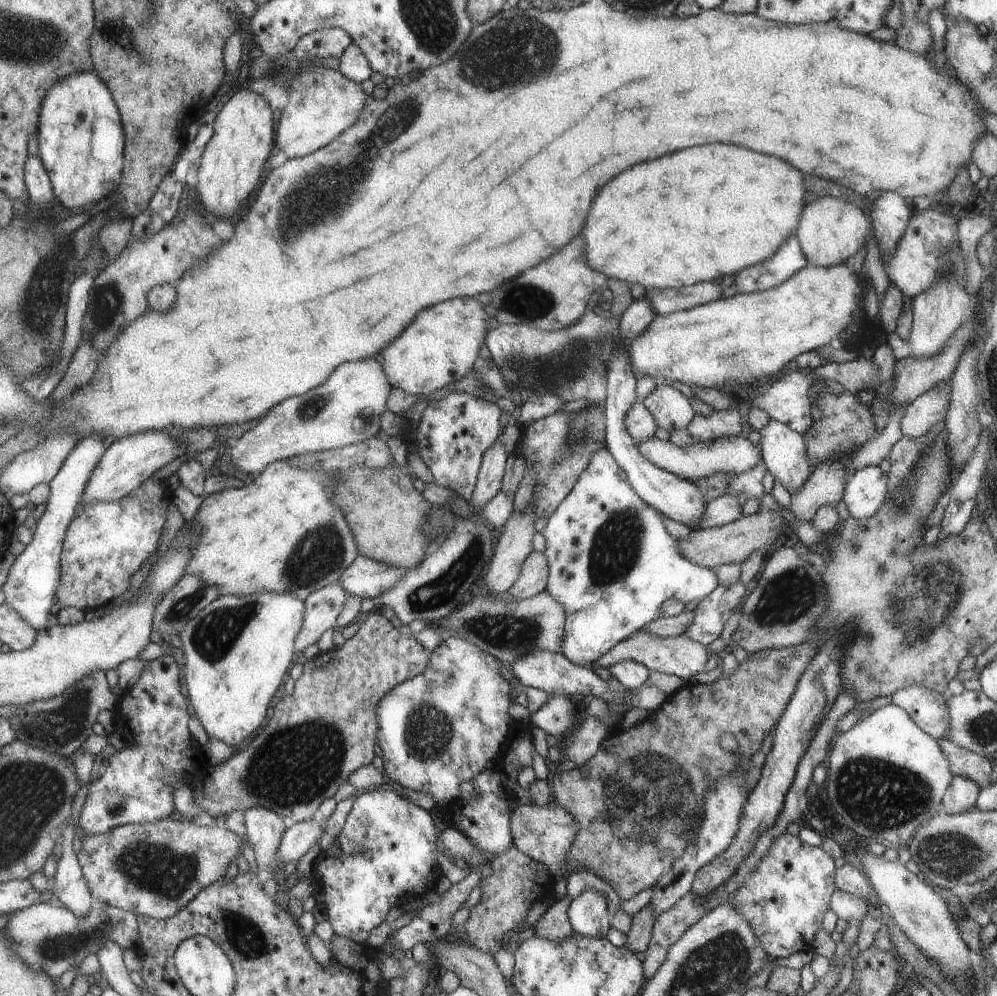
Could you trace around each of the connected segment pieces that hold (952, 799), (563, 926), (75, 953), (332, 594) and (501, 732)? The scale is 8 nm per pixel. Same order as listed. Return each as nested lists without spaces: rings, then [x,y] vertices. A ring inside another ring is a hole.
[[[956,776],[946,792],[945,813],[957,814],[973,809],[981,793],[981,786],[969,777]]]
[[[566,896],[560,902],[556,902],[552,908],[538,920],[534,925],[535,935],[546,938],[551,942],[562,943],[564,940],[570,939],[573,934],[573,927],[568,921],[566,910],[573,900]]]
[[[97,898],[94,900],[92,909],[87,916],[79,916],[69,907],[62,904],[56,905],[51,902],[38,903],[31,908],[12,914],[5,930],[9,932],[13,947],[19,953],[19,956],[24,957],[29,966],[33,967],[36,971],[49,973],[54,979],[64,976],[64,973],[81,965],[91,954],[99,955],[102,948],[105,948],[109,941],[115,941],[124,950],[131,949],[134,951],[139,943],[141,934],[138,916],[132,912],[127,912],[121,907],[104,905]]]
[[[335,582],[312,592],[306,601],[304,626],[296,638],[295,661],[304,665],[304,650],[317,645],[325,631],[333,626],[343,610],[348,594]]]
[[[448,637],[442,640],[441,644],[431,652],[431,660],[427,670],[422,675],[414,676],[389,691],[381,700],[380,707],[377,709],[378,725],[380,726],[377,742],[384,751],[380,755],[384,761],[383,775],[388,775],[392,781],[402,785],[405,789],[430,794],[437,806],[450,806],[450,804],[458,801],[461,797],[460,784],[472,781],[486,770],[491,761],[498,760],[498,756],[503,750],[502,744],[506,742],[506,736],[509,736],[511,732],[510,716],[508,716],[510,684],[508,684],[508,680],[504,680],[500,676],[500,664],[504,664],[504,662],[498,662],[494,656],[486,653],[484,649],[480,649],[477,645],[471,644],[462,638]]]

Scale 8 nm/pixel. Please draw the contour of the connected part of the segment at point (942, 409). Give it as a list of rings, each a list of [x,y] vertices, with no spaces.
[[[942,382],[908,404],[901,423],[903,437],[919,438],[928,433],[935,423],[945,421],[950,409],[950,396],[950,383]]]

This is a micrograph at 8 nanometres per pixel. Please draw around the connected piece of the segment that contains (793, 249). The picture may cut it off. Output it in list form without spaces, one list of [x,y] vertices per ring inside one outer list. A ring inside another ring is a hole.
[[[793,233],[769,259],[745,267],[729,282],[736,284],[738,293],[764,291],[779,286],[808,264],[801,242]]]

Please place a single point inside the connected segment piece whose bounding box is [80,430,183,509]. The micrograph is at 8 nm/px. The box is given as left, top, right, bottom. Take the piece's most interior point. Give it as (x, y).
(131, 461)

